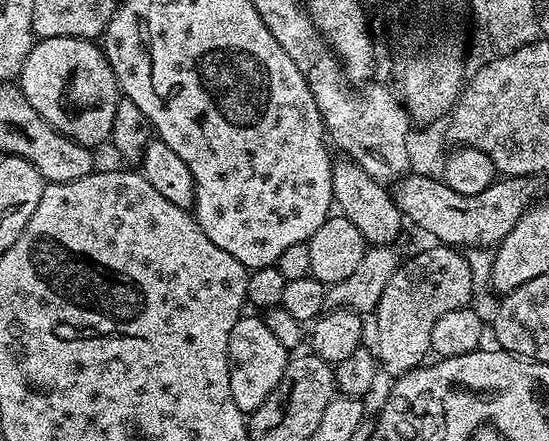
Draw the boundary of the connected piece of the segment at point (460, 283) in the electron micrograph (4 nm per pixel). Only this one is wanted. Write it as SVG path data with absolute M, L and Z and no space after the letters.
M432 243L429 249L416 253L412 258L401 260L399 267L390 275L390 283L382 290L382 299L378 299L378 307L374 310L376 317L376 345L374 352L378 358L378 365L381 370L389 373L389 378L401 377L412 369L419 369L425 364L429 356L432 344L430 334L434 332L434 323L442 319L442 315L449 311L467 309L473 304L474 292L470 263L467 262L465 254L459 248L450 245Z

